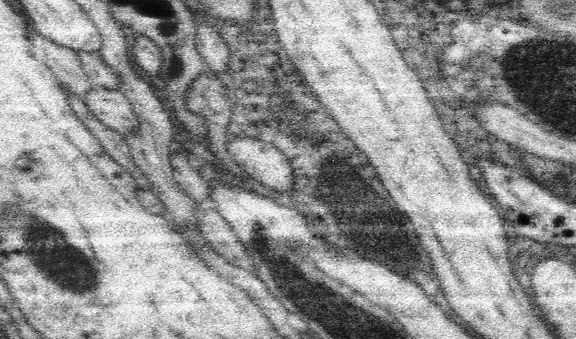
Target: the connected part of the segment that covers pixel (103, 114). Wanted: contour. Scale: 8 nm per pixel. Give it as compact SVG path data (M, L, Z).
M96 86L86 94L84 102L106 127L124 136L139 132L139 119L132 104L120 90Z

